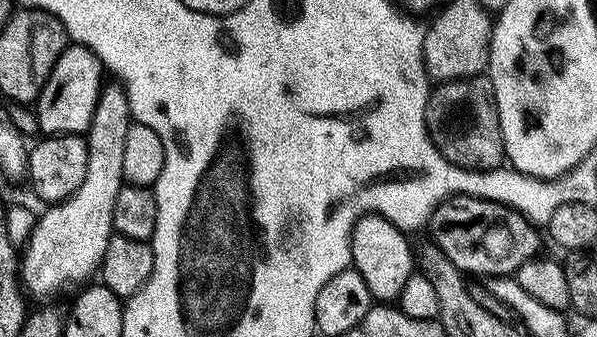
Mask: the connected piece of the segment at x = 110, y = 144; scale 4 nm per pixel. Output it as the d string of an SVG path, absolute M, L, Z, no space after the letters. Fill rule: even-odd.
M118 85L104 86L99 92L95 112L85 132L89 149L89 169L85 173L85 181L81 189L77 189L77 193L73 193L65 202L48 206L44 210L47 212L36 218L35 227L31 230L31 235L22 248L21 283L28 296L55 295L66 283L78 288L92 278L90 275L94 271L96 274L100 270L105 257L105 245L111 240L113 234L113 201L117 201L117 193L125 185L121 160L123 150L125 150L125 133L129 133L132 122L129 101L123 88Z

